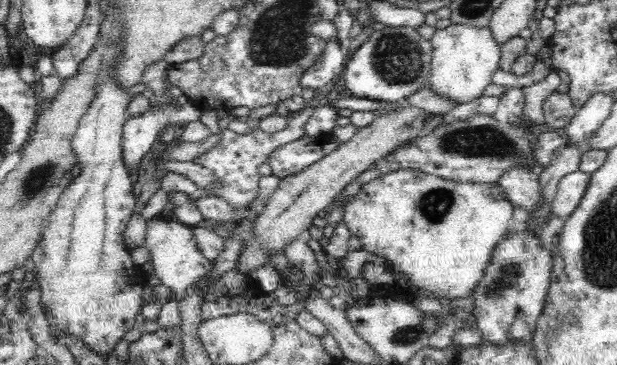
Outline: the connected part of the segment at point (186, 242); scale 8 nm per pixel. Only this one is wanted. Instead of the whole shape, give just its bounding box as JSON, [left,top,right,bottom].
[144,216,213,299]

